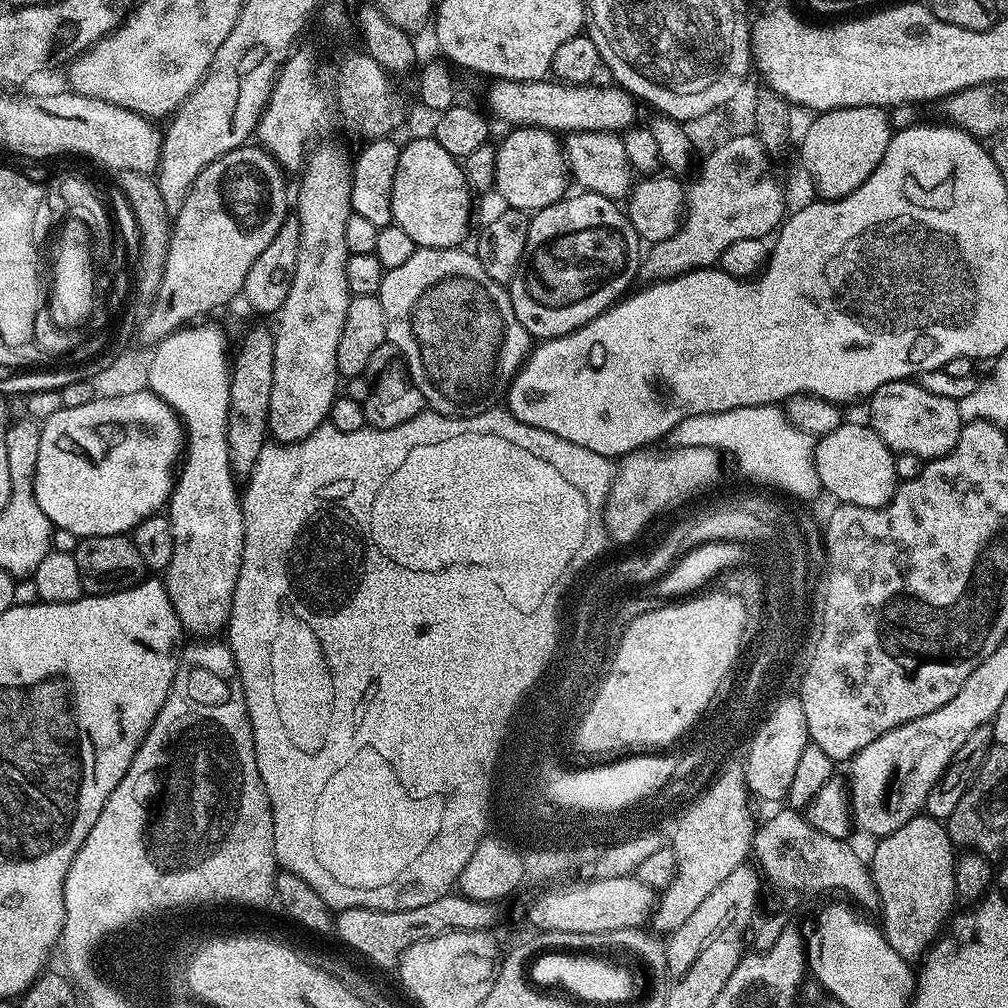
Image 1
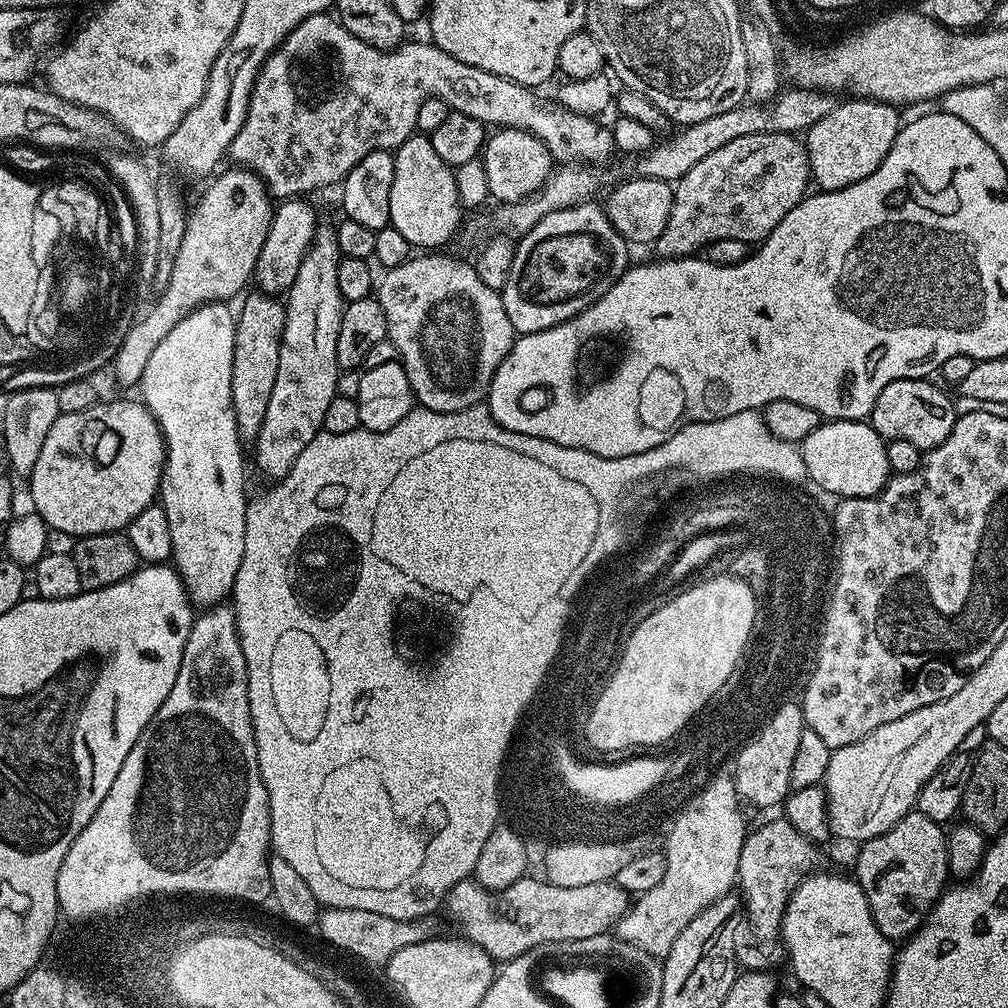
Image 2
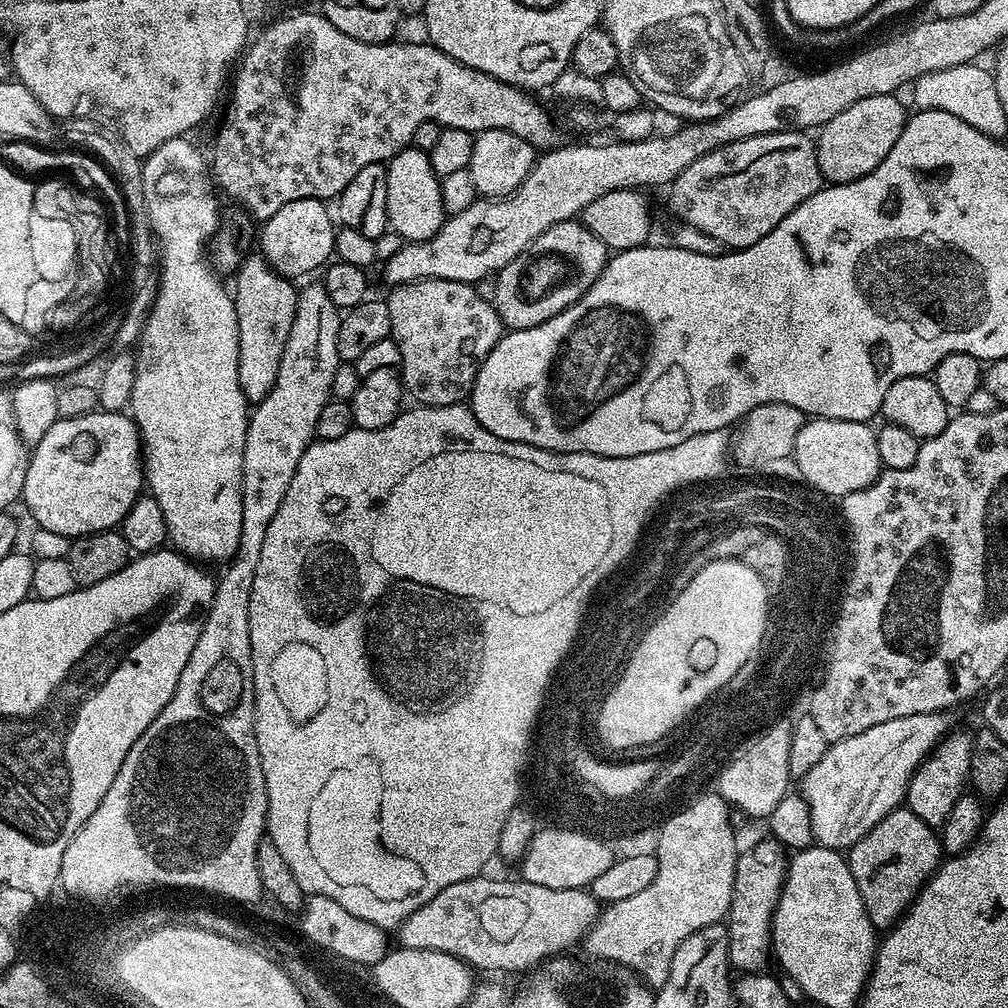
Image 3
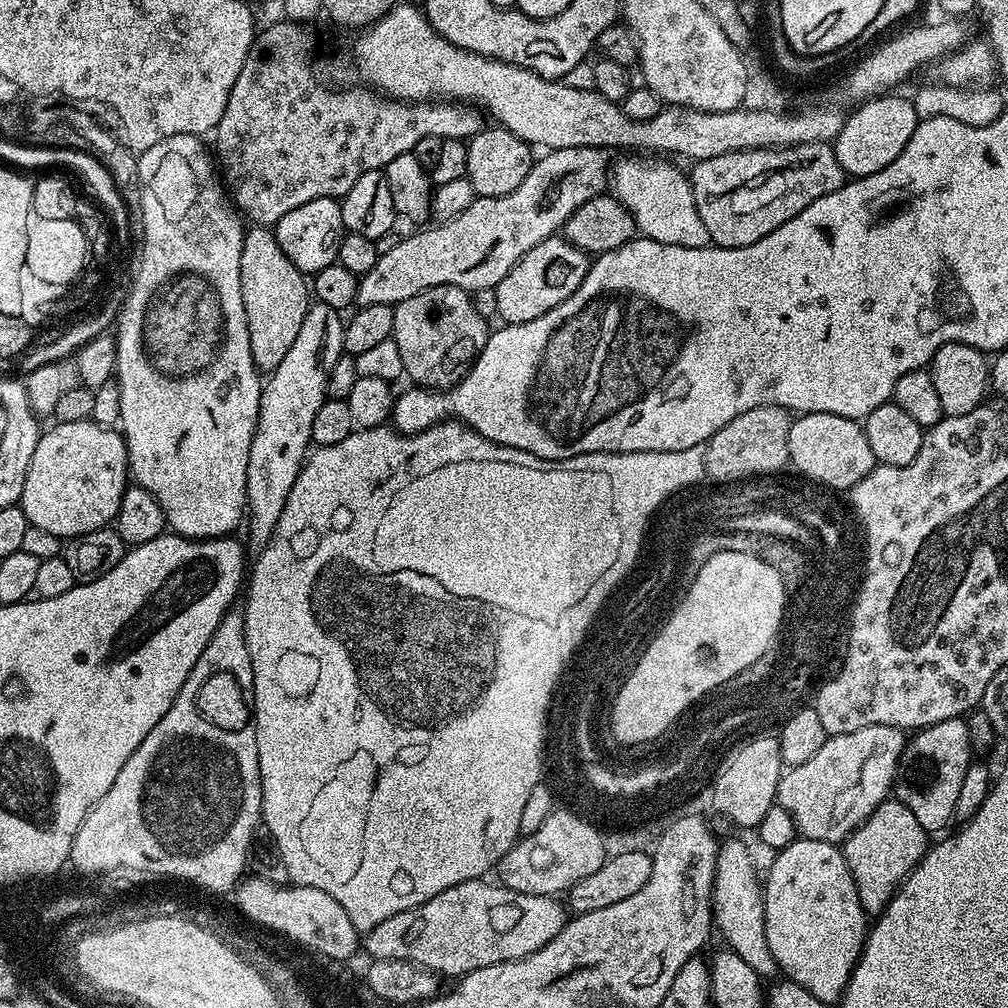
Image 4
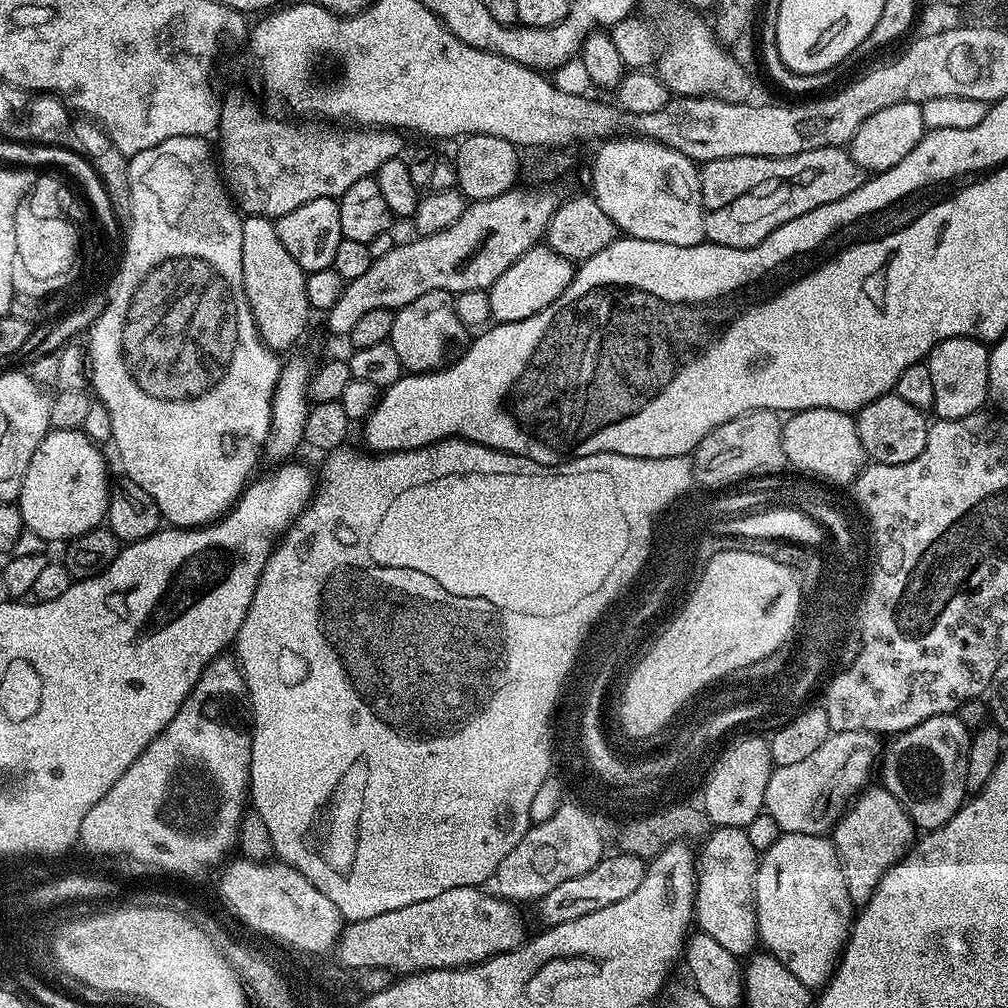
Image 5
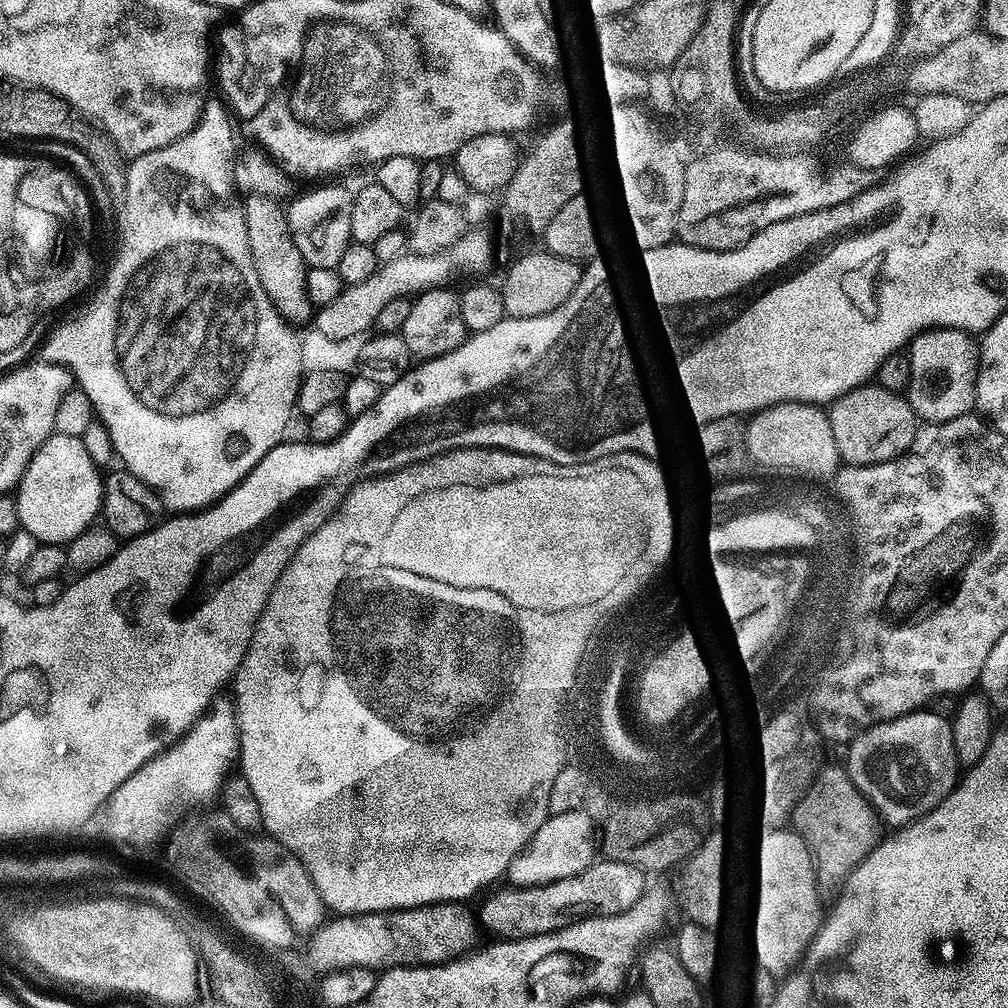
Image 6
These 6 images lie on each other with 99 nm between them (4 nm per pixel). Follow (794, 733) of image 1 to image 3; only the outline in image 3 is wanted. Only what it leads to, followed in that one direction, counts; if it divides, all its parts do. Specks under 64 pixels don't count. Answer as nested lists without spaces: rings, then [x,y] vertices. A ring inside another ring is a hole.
[[[793,725],[773,728],[772,732],[758,738],[751,745],[745,745],[740,756],[733,760],[732,768],[724,772],[718,780],[718,794],[733,809],[745,812],[748,816],[767,818],[772,815],[774,806],[789,795],[791,770],[790,752]]]

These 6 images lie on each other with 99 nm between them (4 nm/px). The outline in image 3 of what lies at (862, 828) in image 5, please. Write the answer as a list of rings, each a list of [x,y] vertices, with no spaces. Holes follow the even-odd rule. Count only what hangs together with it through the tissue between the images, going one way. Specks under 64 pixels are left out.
[[[901,806],[888,812],[886,818],[874,826],[874,830],[867,832],[859,842],[847,849],[846,859],[850,874],[854,874],[854,882],[858,882],[870,922],[877,930],[887,930],[903,917],[932,873],[940,867],[940,837],[933,825],[922,822],[918,814]]]

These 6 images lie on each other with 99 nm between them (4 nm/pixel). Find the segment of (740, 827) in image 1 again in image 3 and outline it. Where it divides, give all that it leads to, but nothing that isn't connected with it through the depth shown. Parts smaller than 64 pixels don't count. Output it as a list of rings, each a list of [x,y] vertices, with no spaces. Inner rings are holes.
[[[719,794],[704,795],[697,795],[689,808],[674,813],[660,824],[654,840],[654,855],[658,861],[654,882],[650,882],[642,894],[633,894],[630,898],[622,898],[622,902],[607,905],[582,940],[589,954],[600,959],[597,961],[629,968],[652,990],[658,990],[666,982],[674,950],[678,950],[680,943],[706,926],[721,923],[732,904],[738,847],[732,833],[732,820],[728,817],[730,806]]]

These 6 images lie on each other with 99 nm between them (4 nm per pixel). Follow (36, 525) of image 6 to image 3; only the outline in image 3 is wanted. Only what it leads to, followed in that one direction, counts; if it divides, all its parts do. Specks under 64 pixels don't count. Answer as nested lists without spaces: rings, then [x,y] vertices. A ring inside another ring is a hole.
[[[97,410],[82,418],[57,419],[56,424],[46,430],[42,442],[35,444],[28,458],[22,504],[32,511],[39,527],[75,538],[91,532],[106,532],[119,526],[130,506],[134,506],[141,496],[145,484],[142,441],[136,421],[124,412]]]

